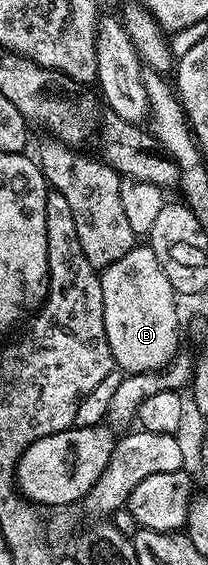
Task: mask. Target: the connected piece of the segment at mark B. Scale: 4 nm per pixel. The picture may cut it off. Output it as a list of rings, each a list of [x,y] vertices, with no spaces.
[[[135,246],[120,258],[120,262],[112,262],[112,266],[101,269],[102,293],[104,294],[104,334],[108,338],[108,346],[112,350],[115,365],[123,373],[156,372],[166,367],[175,356],[178,348],[178,303],[172,282],[168,282],[168,274],[160,262],[156,262],[156,254],[149,246]]]

